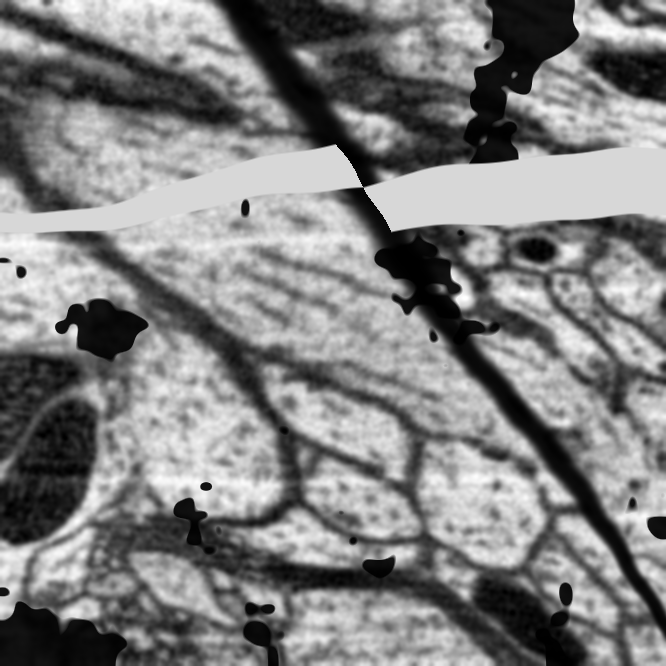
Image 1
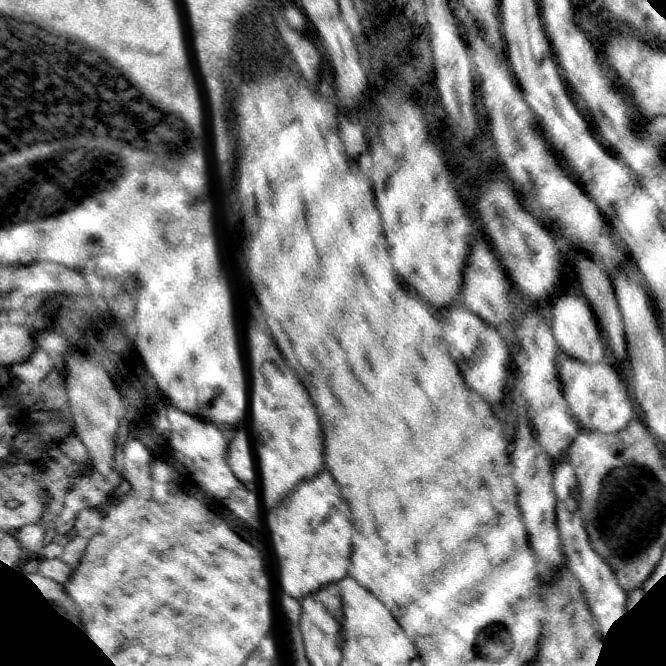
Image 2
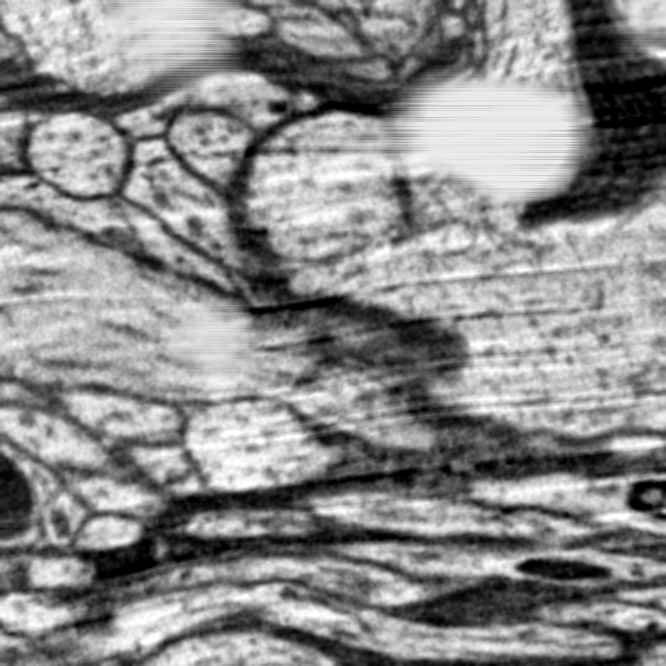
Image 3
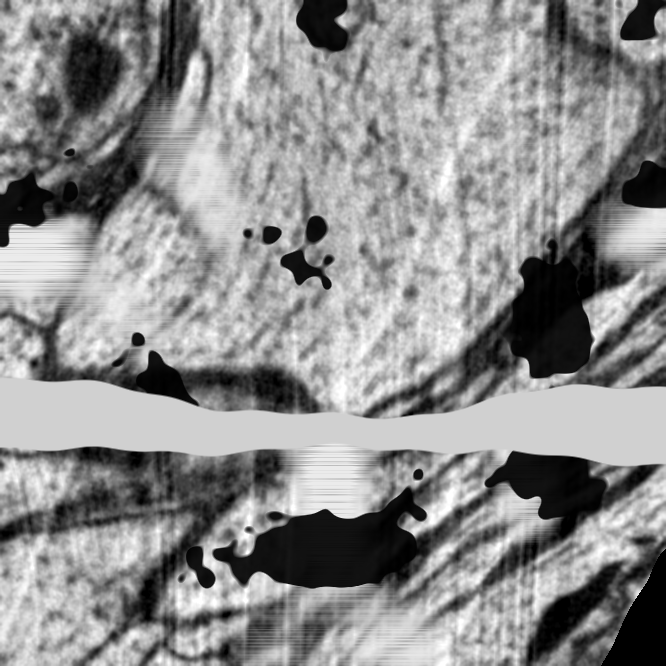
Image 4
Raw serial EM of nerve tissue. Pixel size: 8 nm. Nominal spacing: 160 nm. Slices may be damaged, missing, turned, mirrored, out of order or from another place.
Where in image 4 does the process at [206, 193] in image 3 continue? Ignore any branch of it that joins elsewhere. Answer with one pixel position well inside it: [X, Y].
[12, 352]

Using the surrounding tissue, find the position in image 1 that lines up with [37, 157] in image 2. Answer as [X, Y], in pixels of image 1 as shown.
[23, 465]

